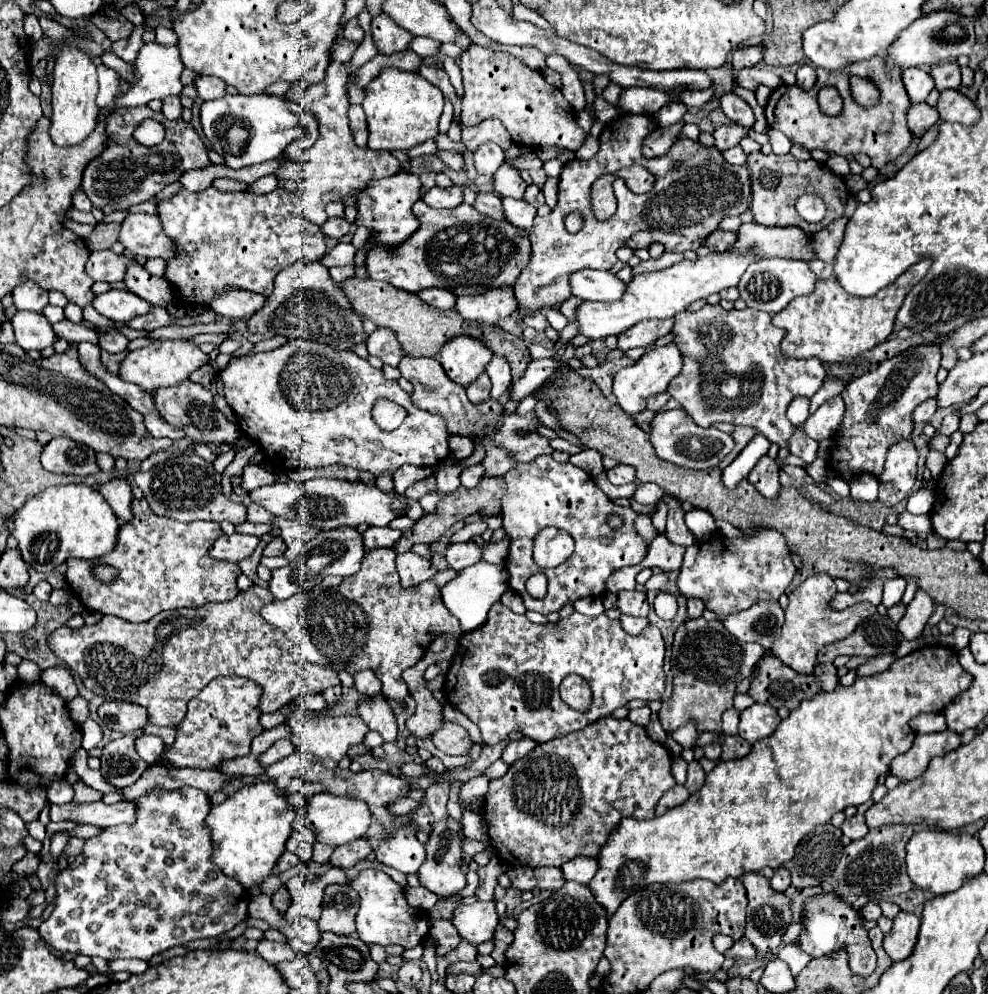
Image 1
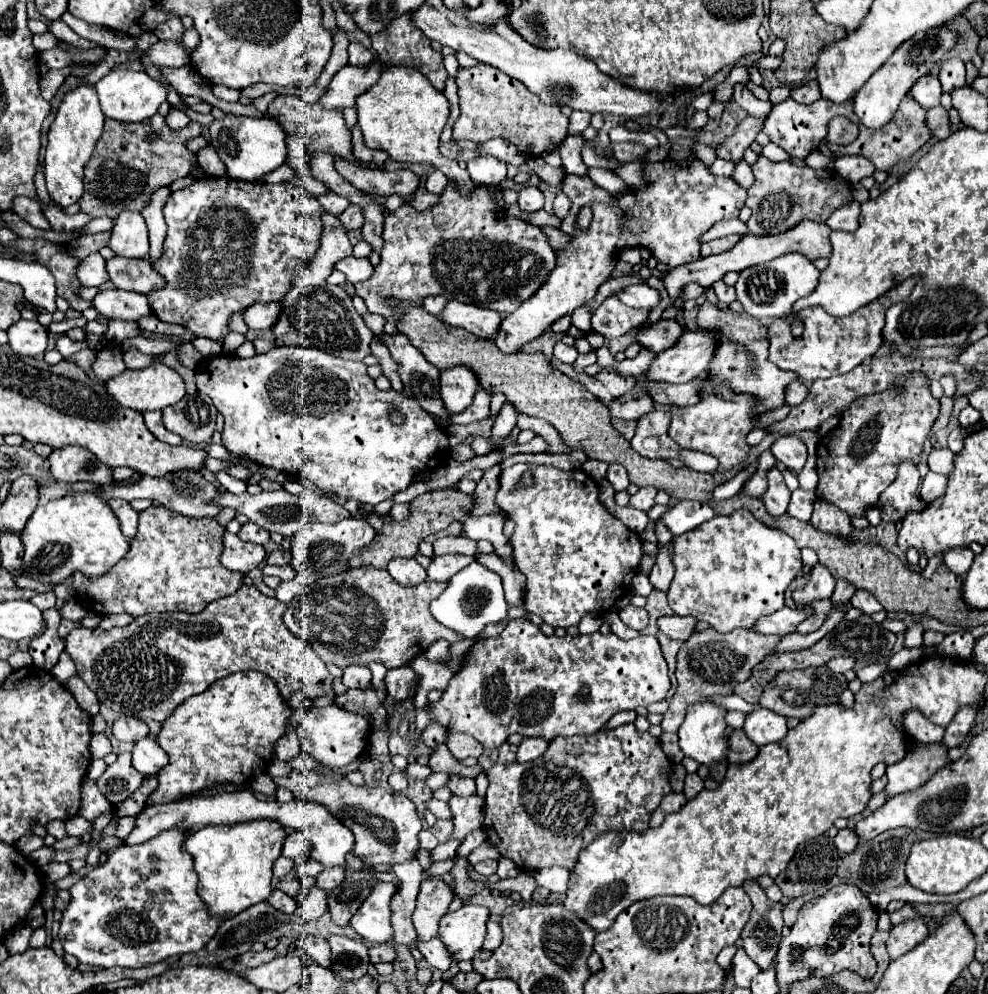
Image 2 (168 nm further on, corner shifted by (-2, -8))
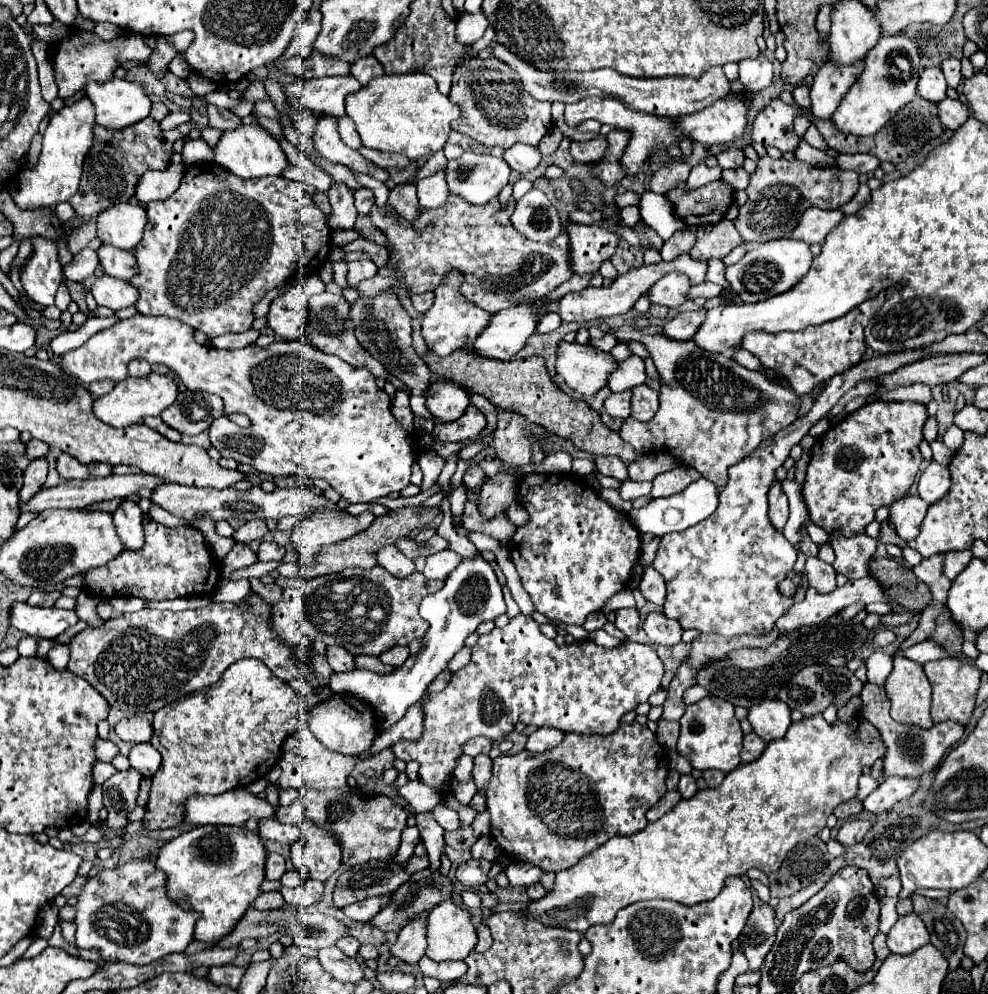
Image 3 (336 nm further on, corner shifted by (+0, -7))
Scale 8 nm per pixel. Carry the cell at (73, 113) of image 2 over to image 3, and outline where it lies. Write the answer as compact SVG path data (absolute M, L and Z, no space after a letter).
M82 97L72 105L64 105L58 113L52 115L42 141L42 153L38 157L36 167L22 173L20 187L12 197L20 209L38 209L38 207L54 207L60 201L68 201L80 183L82 163L92 145L92 129L94 129L94 109L92 103Z

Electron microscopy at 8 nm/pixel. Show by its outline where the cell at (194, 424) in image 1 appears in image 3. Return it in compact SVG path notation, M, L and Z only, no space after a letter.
M178 393L176 401L162 411L162 421L182 435L198 435L208 429L210 423L224 413L224 403L218 395L212 393Z

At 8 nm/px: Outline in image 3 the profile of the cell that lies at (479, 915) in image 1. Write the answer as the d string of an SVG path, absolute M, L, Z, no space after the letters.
M452 899L442 901L428 913L426 955L432 961L460 961L470 955L478 937L470 913Z

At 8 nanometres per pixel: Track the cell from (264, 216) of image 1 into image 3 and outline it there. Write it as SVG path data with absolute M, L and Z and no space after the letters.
M196 163L196 165L186 167L182 183L180 183L180 187L176 189L174 195L170 195L164 201L150 201L150 205L146 205L146 215L148 215L148 225L144 229L144 235L142 235L140 243L134 247L138 275L132 277L130 283L140 293L140 297L138 297L134 307L142 315L164 315L164 317L172 317L172 319L178 319L178 321L186 321L194 329L208 333L210 339L214 339L218 335L224 335L224 333L248 331L252 327L252 321L254 321L254 313L252 313L254 305L270 289L282 285L284 281L290 281L296 273L302 273L302 275L318 273L324 267L324 263L328 261L328 253L330 253L330 227L328 227L328 219L314 205L312 193L306 189L304 183L298 183L298 181L292 181L292 179L284 179L284 177L242 179L242 177L230 173L228 169L224 169L224 167L216 165L216 163Z

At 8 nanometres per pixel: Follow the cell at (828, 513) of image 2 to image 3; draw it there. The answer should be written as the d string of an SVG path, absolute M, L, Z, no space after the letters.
M830 533L830 543L836 551L836 561L832 567L846 575L848 579L860 579L868 575L868 561L876 553L878 541L868 535L856 535L856 537L840 537L838 533Z

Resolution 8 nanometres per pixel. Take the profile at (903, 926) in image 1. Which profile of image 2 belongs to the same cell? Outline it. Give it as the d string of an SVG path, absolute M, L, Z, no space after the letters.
M912 918L904 920L902 924L894 926L890 930L890 938L886 942L888 954L892 960L900 958L902 954L910 952L916 944L920 944L928 936L928 926L924 924L922 918Z

